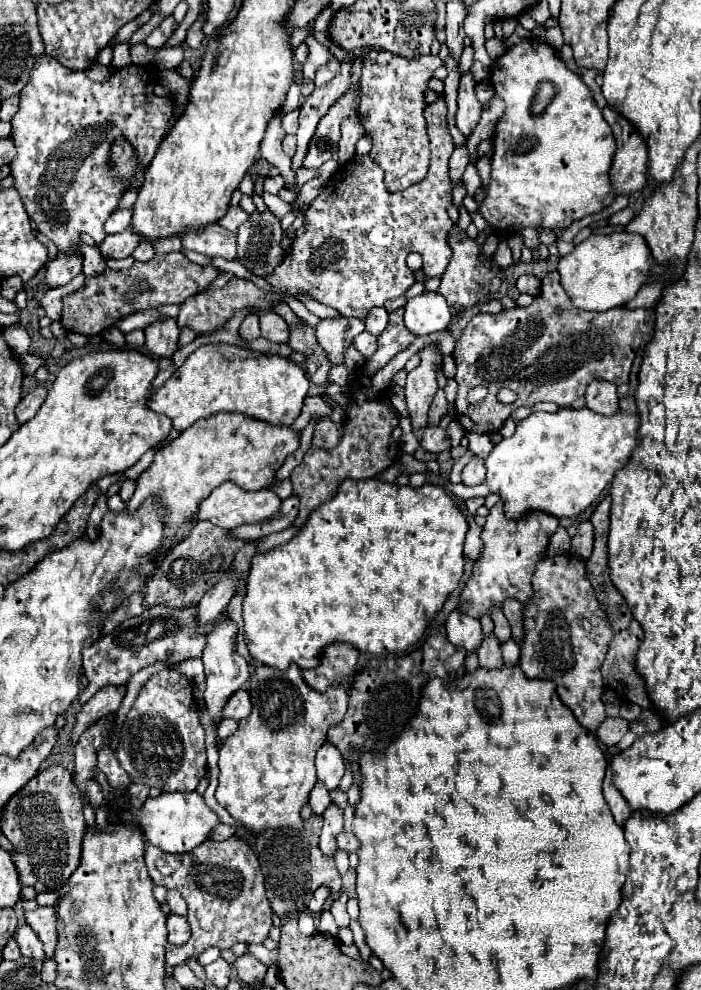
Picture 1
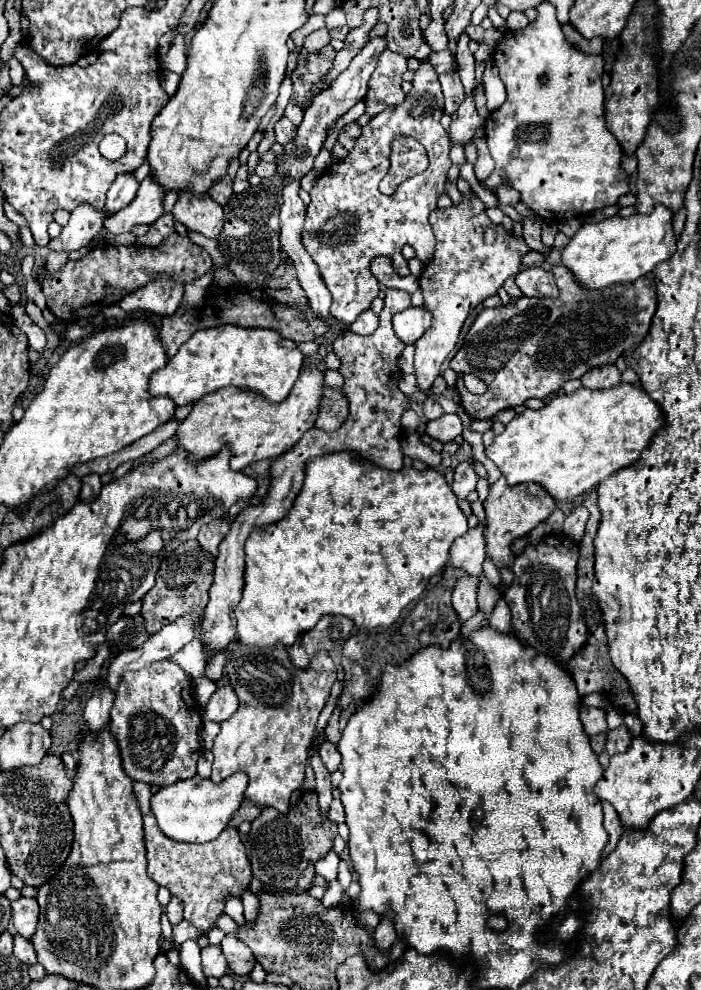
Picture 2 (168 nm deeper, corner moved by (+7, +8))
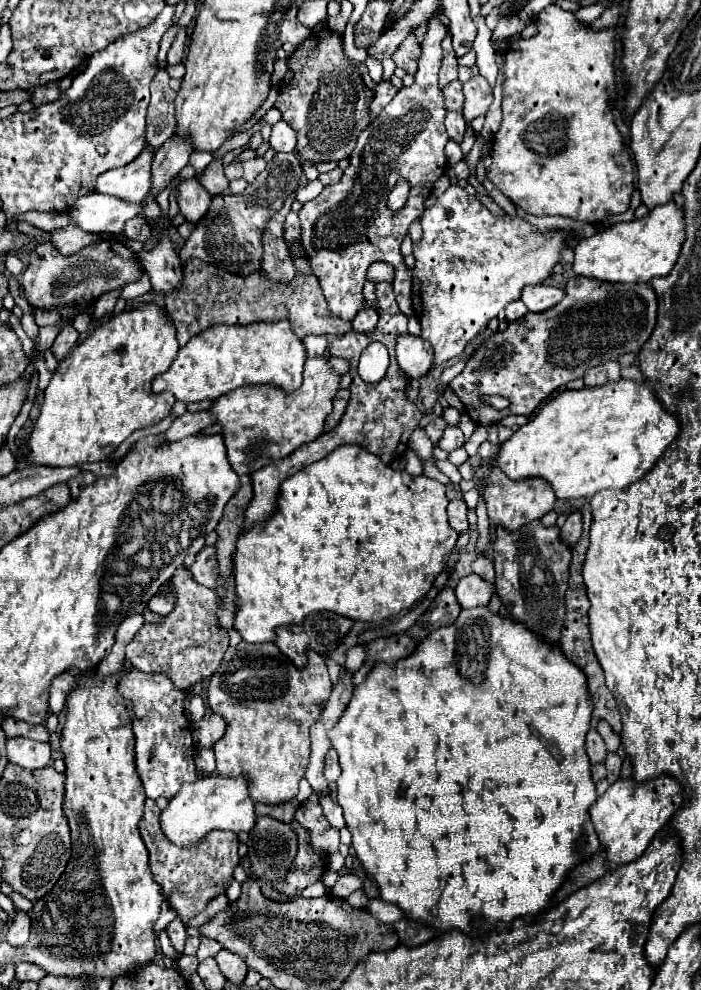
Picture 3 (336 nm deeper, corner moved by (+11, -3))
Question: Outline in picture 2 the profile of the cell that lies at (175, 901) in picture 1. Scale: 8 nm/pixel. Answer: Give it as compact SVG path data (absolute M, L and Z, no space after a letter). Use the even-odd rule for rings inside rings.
M172 897L172 901L168 903L166 907L166 915L168 915L168 921L172 925L178 925L184 917L182 917L182 901L178 897Z

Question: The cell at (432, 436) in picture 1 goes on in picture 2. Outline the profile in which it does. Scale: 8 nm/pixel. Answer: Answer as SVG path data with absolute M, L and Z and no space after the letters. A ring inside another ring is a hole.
M442 415L440 419L426 423L426 433L442 443L454 441L462 433L462 421L458 415Z

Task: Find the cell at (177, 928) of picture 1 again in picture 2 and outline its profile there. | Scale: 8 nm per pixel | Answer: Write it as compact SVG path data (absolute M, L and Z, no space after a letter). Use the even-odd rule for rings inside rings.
M182 921L180 925L174 927L174 941L176 943L184 943L188 939L198 939L198 937L200 937L200 933L196 933L196 927L188 921Z

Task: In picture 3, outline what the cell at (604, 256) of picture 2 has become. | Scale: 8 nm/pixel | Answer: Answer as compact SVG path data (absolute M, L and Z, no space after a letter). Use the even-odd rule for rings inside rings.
M668 202L652 208L644 218L630 222L616 222L590 238L582 238L574 248L572 270L576 276L594 278L612 284L640 284L664 276L676 264L684 240L684 212Z

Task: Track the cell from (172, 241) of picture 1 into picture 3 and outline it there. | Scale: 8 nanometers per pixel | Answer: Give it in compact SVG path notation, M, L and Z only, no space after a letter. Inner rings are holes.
M196 152L196 154L192 154L190 156L190 164L188 166L192 166L192 168L196 168L196 172L200 174L210 162L212 162L212 154L210 152Z

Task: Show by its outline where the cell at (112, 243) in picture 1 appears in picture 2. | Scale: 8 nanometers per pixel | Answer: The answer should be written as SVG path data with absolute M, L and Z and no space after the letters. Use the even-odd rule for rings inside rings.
M146 177L140 183L134 201L120 209L118 213L114 213L112 217L108 217L104 227L112 235L120 235L130 231L134 225L154 223L160 215L164 215L164 195L166 195L164 189L160 189L160 185L152 181L152 177Z

